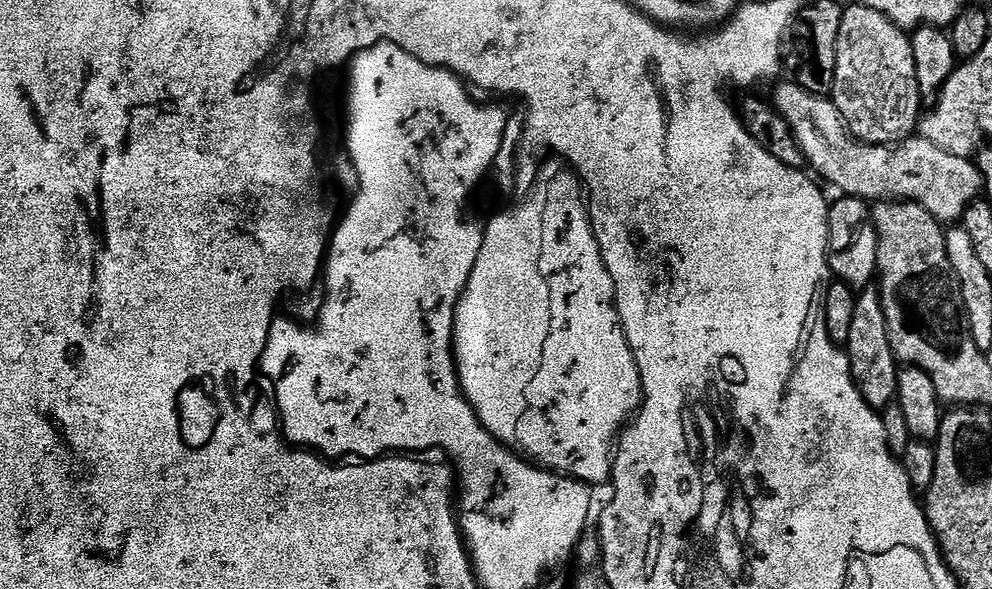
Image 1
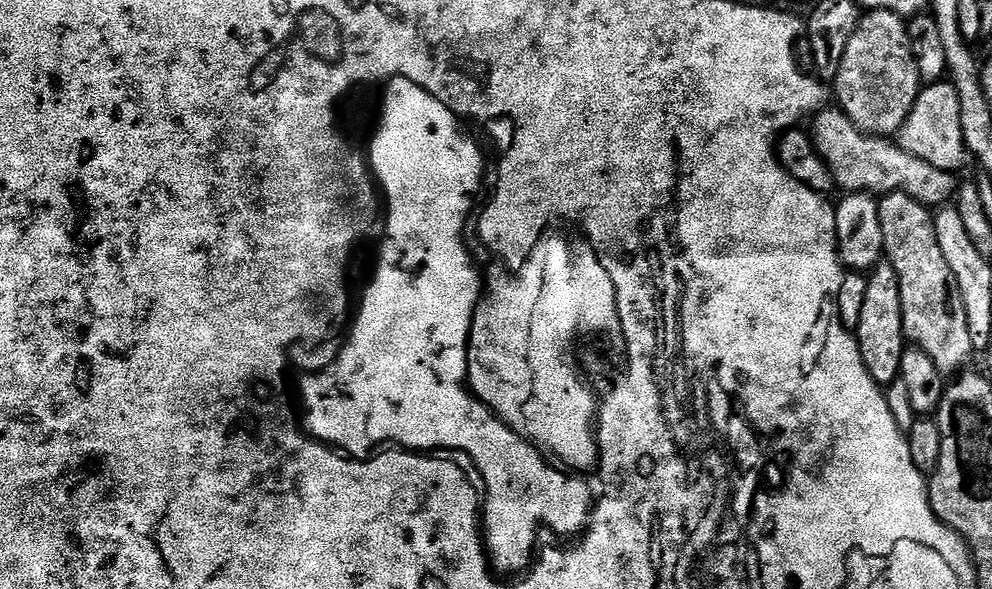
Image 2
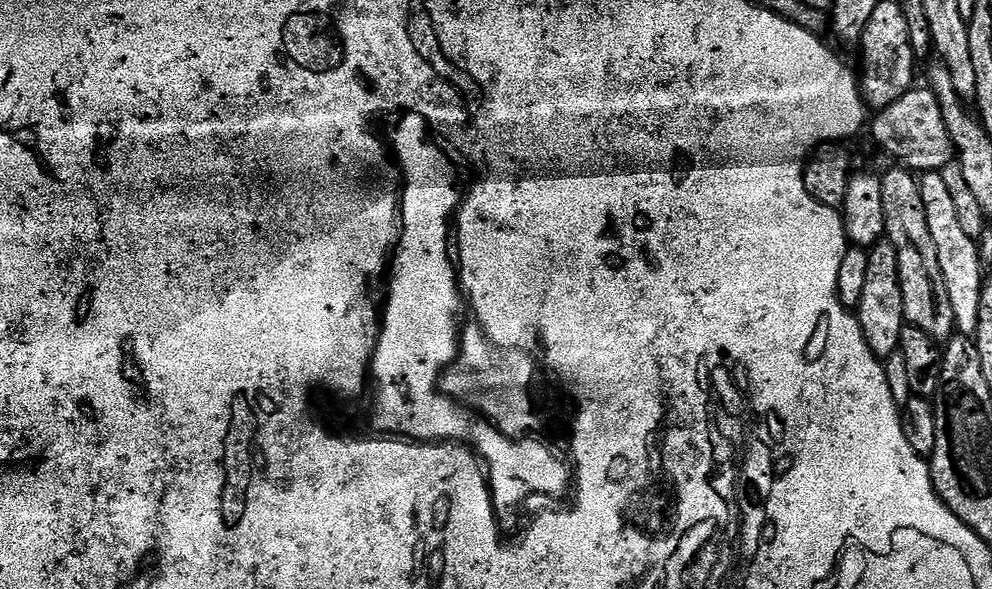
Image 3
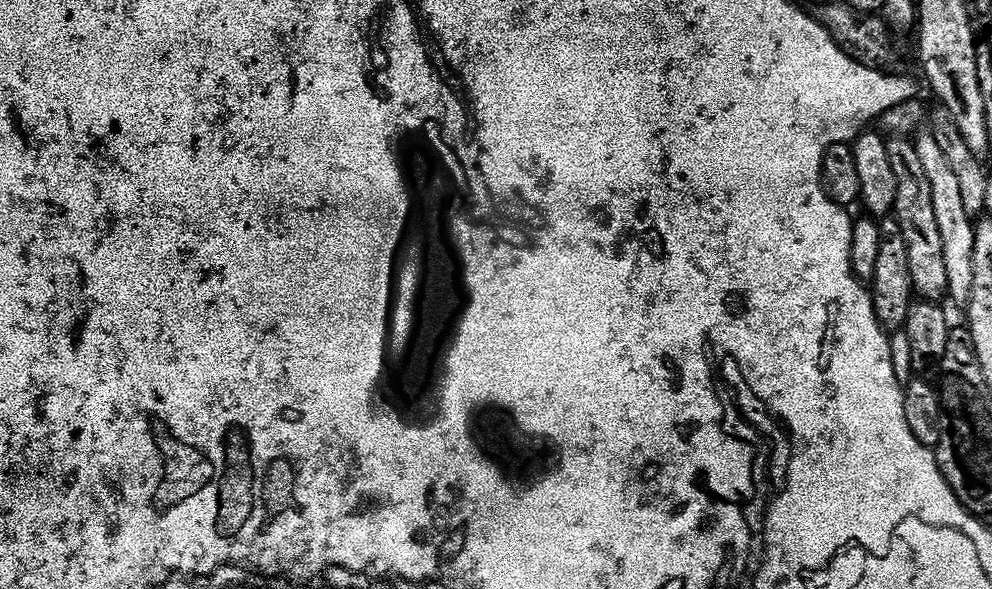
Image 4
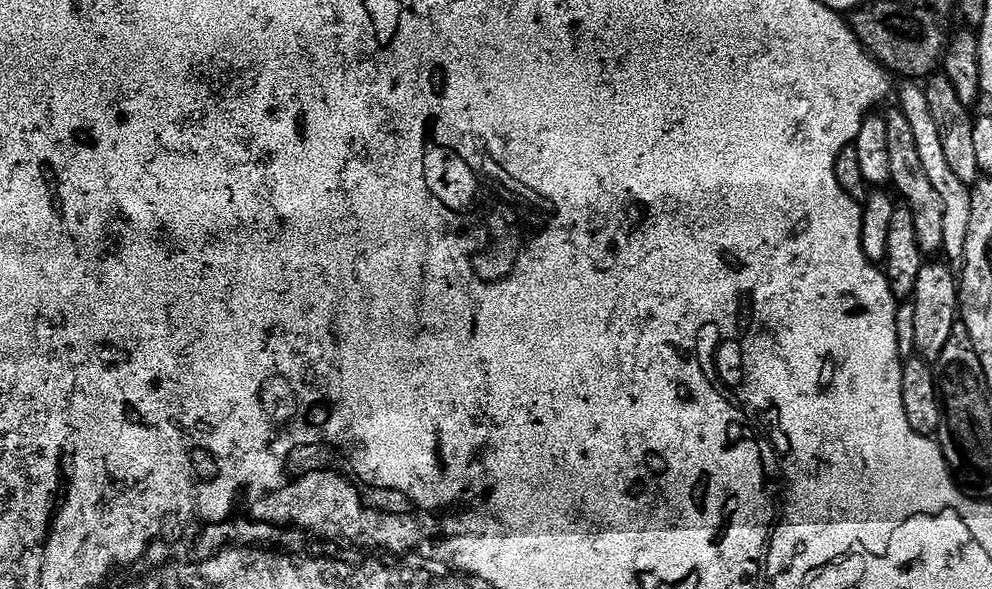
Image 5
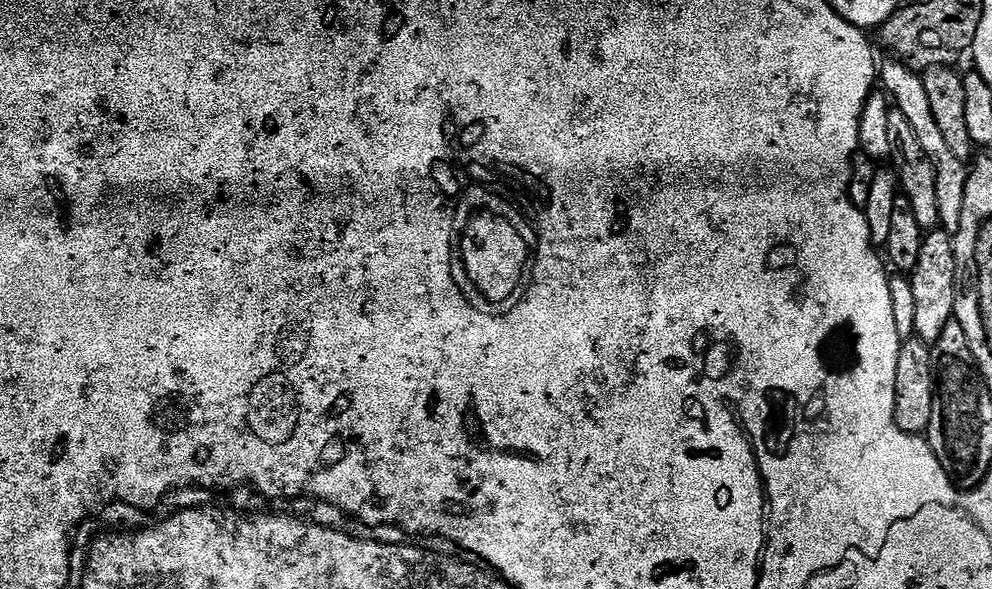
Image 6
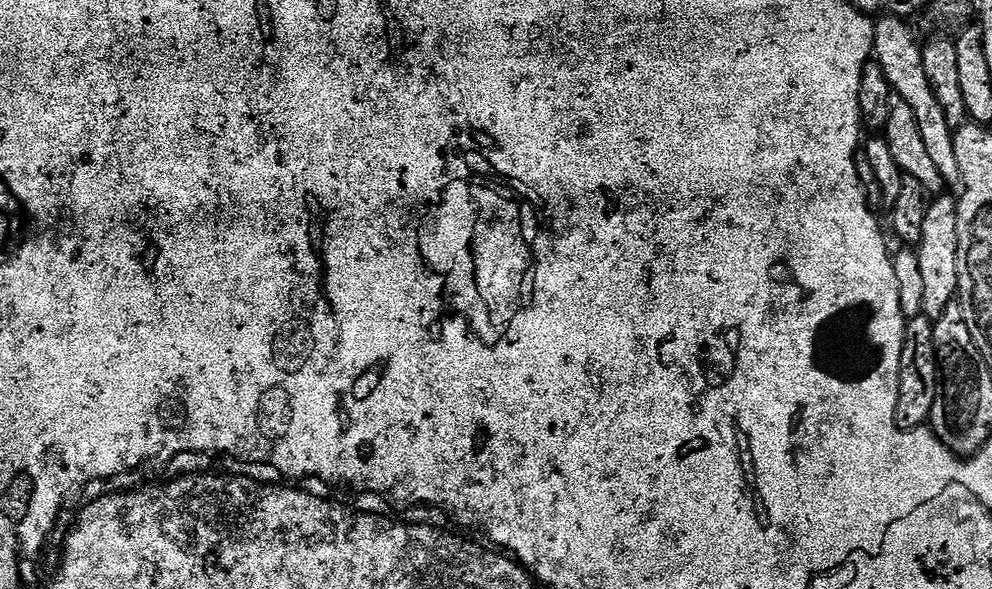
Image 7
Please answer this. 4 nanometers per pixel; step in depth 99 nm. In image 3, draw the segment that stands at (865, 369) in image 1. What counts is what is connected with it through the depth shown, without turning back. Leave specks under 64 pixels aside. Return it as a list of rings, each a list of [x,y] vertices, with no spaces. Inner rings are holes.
[[[885,238],[872,245],[868,252],[868,261],[870,270],[867,274],[866,290],[862,290],[858,319],[870,350],[878,358],[887,358],[900,350],[902,330],[906,326],[898,250],[894,246],[894,242]]]

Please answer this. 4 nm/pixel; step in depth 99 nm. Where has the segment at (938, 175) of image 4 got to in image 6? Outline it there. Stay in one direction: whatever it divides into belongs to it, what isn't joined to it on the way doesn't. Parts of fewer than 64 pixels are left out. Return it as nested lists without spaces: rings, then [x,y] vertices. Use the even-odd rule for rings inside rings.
[[[895,58],[889,60],[889,64],[885,68],[883,65],[879,69],[879,83],[881,85],[884,83],[883,91],[890,97],[891,103],[900,108],[902,114],[906,114],[910,126],[914,126],[914,134],[918,134],[918,143],[922,145],[922,150],[926,150],[926,158],[930,158],[930,162],[934,166],[938,178],[939,227],[949,234],[954,234],[958,230],[962,218],[962,205],[966,202],[969,165],[963,160],[954,158],[953,152],[950,151],[950,145],[943,138],[942,130],[938,130],[938,121],[934,119],[934,113],[926,95],[923,75]]]

